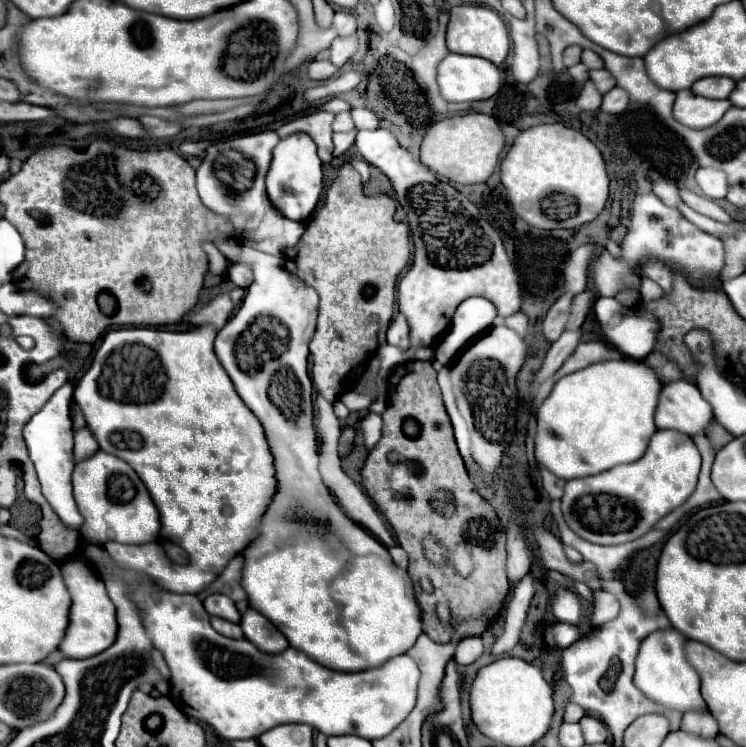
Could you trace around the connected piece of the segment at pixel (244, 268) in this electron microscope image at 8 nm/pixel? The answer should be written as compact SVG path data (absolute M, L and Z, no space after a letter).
M232 263L228 267L228 279L232 283L242 283L242 287L248 287L252 283L252 269L244 263Z

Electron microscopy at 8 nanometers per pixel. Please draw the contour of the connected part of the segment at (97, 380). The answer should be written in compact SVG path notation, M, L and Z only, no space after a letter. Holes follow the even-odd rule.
M200 325L192 331L184 333L162 333L160 329L134 327L134 329L116 329L110 331L100 349L94 355L92 367L80 379L74 389L74 401L84 413L86 425L96 437L102 451L112 453L124 459L138 477L144 481L152 501L160 511L160 541L172 541L188 551L188 565L174 565L172 569L164 569L164 577L152 577L152 581L172 593L200 593L204 591L228 565L232 557L236 557L246 545L254 539L260 519L270 503L272 491L276 489L272 455L268 451L268 443L262 431L262 425L252 411L244 405L244 401L234 391L234 385L226 371L222 369L218 357L214 355L212 343L216 337L216 329L212 325ZM122 345L146 345L158 353L160 365L166 373L164 391L158 399L146 403L126 403L116 401L110 395L102 395L102 369L114 369L114 357L122 355ZM116 431L134 431L142 437L140 449L116 449L110 443L110 435Z

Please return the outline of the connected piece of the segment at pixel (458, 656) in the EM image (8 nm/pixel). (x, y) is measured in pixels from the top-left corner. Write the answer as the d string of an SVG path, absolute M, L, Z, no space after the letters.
M466 637L458 643L456 653L454 653L454 661L460 665L470 665L482 655L482 651L484 651L484 647L482 647L480 637Z

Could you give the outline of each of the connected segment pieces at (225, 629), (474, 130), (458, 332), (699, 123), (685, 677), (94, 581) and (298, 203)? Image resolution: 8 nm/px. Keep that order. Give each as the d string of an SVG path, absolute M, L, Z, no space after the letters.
M212 617L212 627L224 635L224 637L230 637L230 639L242 639L242 629L238 623L230 623L230 621L224 621L220 617Z
M468 113L450 119L436 121L424 135L420 145L420 163L426 165L440 177L448 181L472 185L484 183L496 169L498 155L504 149L504 135L498 123L482 113Z
M470 297L462 301L452 317L452 325L436 345L434 359L442 365L450 365L472 337L490 327L496 315L496 307L484 297Z
M692 91L676 93L674 101L674 119L692 129L706 129L720 121L720 117L728 111L730 101L716 101L698 97Z
M664 629L664 631L650 633L642 641L640 653L636 657L634 685L652 703L658 703L670 711L680 711L680 713L704 711L706 703L700 695L700 679L698 679L698 673L686 663L684 643L686 643L686 637L676 629Z
M66 561L62 565L62 577L72 597L72 609L70 609L70 625L66 629L64 639L58 645L58 651L64 653L64 657L68 659L88 659L108 649L116 639L118 623L114 605L106 595L104 581L98 579L98 575L84 561Z
M294 133L274 147L272 165L266 175L266 193L272 205L292 221L306 221L320 201L322 193L322 161L316 155L316 145L306 133Z

